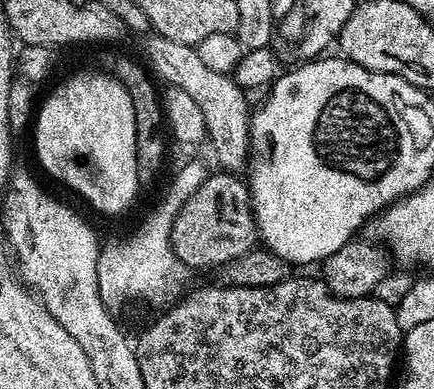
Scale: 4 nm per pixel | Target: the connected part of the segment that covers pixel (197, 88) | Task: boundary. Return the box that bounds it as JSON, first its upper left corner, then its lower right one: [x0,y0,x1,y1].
[138,34,251,173]

